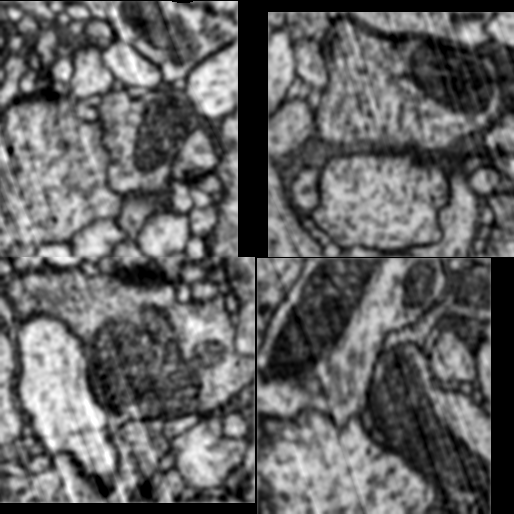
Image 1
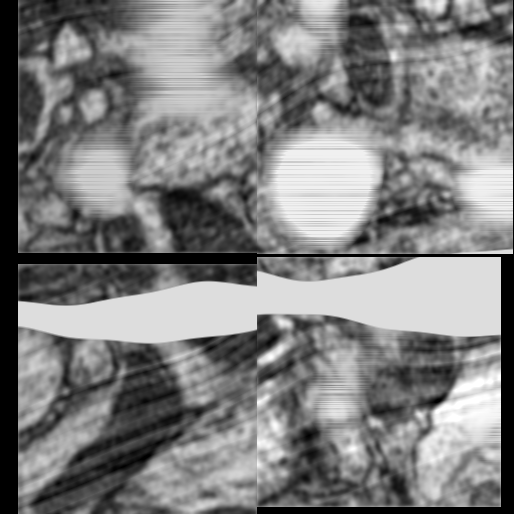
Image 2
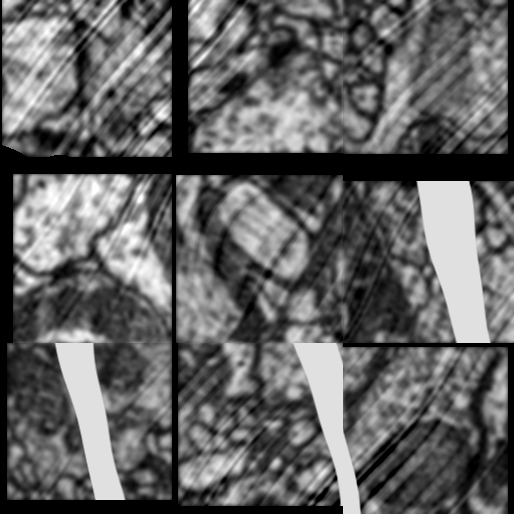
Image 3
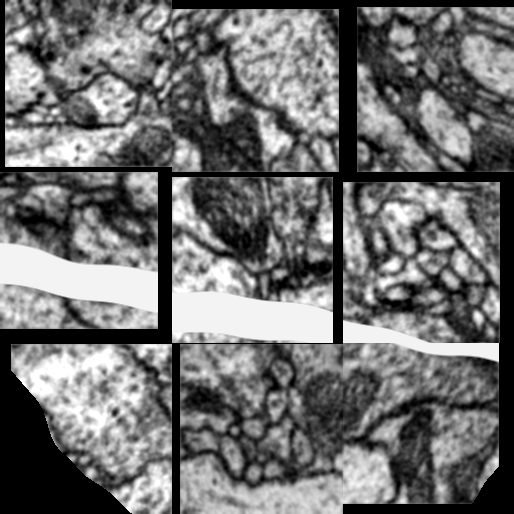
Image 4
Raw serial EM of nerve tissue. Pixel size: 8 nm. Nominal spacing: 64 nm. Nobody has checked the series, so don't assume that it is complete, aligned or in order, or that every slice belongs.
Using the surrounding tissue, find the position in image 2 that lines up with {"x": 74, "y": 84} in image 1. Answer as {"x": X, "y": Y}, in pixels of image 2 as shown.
{"x": 447, "y": 20}

